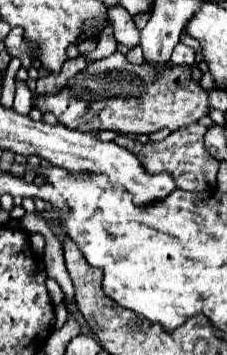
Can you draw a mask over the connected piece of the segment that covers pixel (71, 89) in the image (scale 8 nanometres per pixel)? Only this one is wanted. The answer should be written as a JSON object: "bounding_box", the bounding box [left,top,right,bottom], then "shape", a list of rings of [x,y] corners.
{"bounding_box":[35,52,209,134],"shape":[[[121,52],[91,62],[85,70],[69,80],[69,84],[53,96],[35,96],[41,112],[51,112],[57,120],[81,132],[113,130],[119,134],[153,134],[163,128],[171,132],[195,124],[209,114],[207,92],[191,78],[189,66],[135,66]]]}

